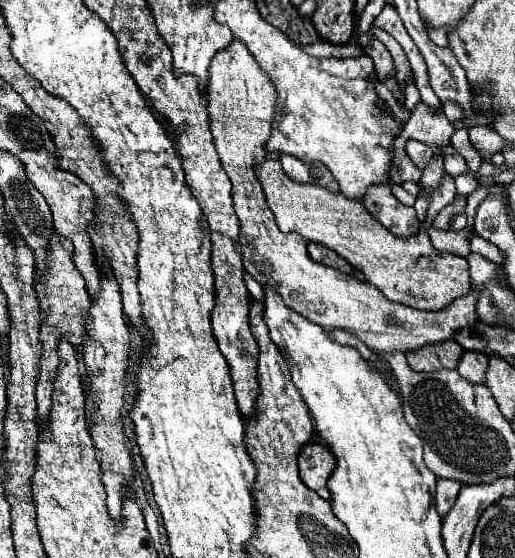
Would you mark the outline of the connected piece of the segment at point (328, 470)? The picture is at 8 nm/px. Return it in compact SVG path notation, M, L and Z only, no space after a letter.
M313 441L307 445L307 459L315 459L315 493L323 499L329 499L331 491L327 489L327 479L335 471L333 453L325 445Z

